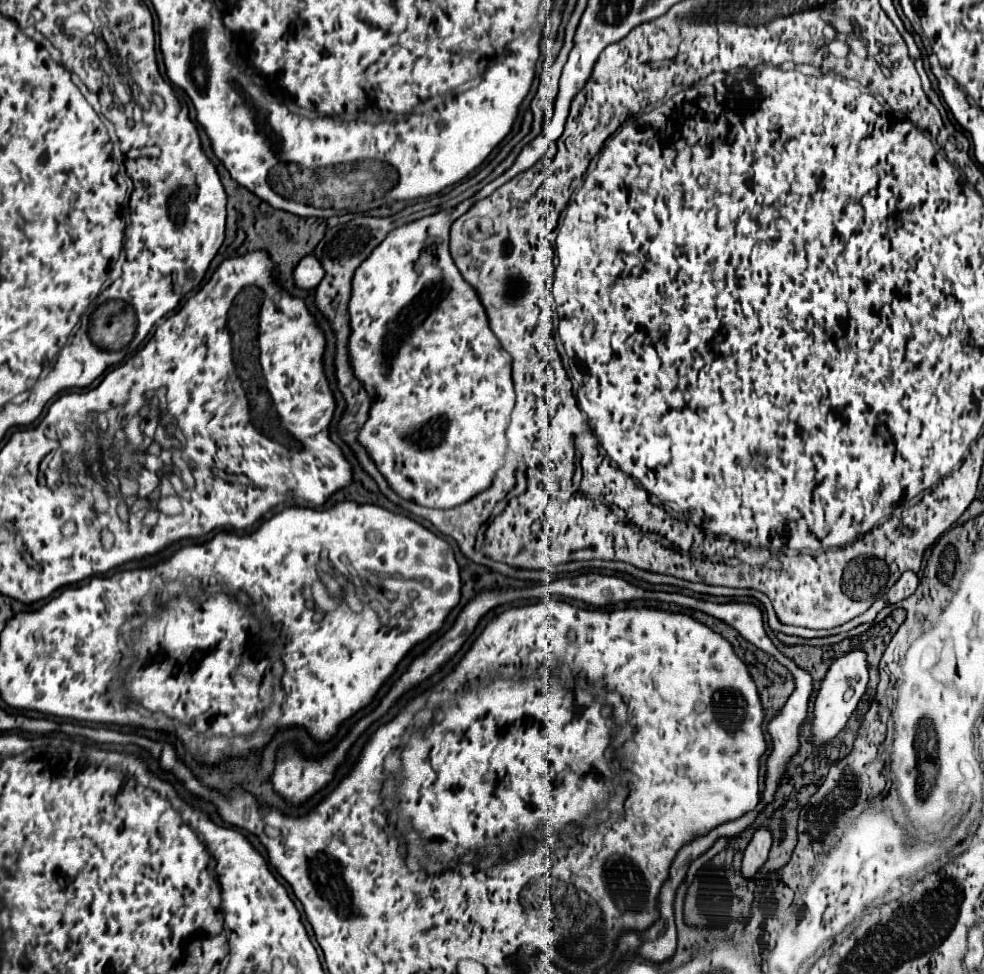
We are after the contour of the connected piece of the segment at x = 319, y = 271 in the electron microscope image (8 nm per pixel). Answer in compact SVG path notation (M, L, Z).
M305 255L295 269L295 285L301 289L315 289L323 279L323 265L315 255Z

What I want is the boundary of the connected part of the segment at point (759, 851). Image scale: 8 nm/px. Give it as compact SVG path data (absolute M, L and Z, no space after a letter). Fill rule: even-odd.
M761 827L755 831L755 835L743 855L741 871L743 871L745 879L755 879L755 875L761 871L761 867L767 861L769 849L771 849L771 833L765 827Z

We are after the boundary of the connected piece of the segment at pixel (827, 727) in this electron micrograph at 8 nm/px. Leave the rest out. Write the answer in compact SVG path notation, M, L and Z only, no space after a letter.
M855 649L855 651L849 651L841 657L837 657L823 683L821 683L821 689L819 689L819 695L815 699L815 719L813 719L813 743L817 747L825 745L829 739L833 739L847 723L847 719L851 717L851 713L855 711L859 699L863 697L865 689L867 689L867 681L869 681L869 675L867 675L867 655L863 655L863 649Z

